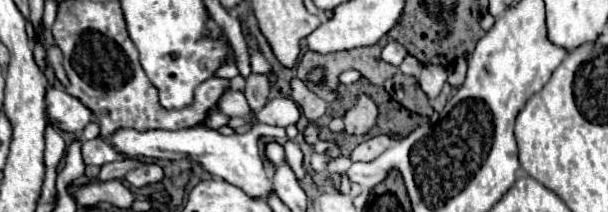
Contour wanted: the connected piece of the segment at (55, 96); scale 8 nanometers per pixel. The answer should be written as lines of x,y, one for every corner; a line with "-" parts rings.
60,88
46,90
46,112
52,126
74,134
82,132
86,124
96,120
90,108
86,108
78,98
70,96
66,90

